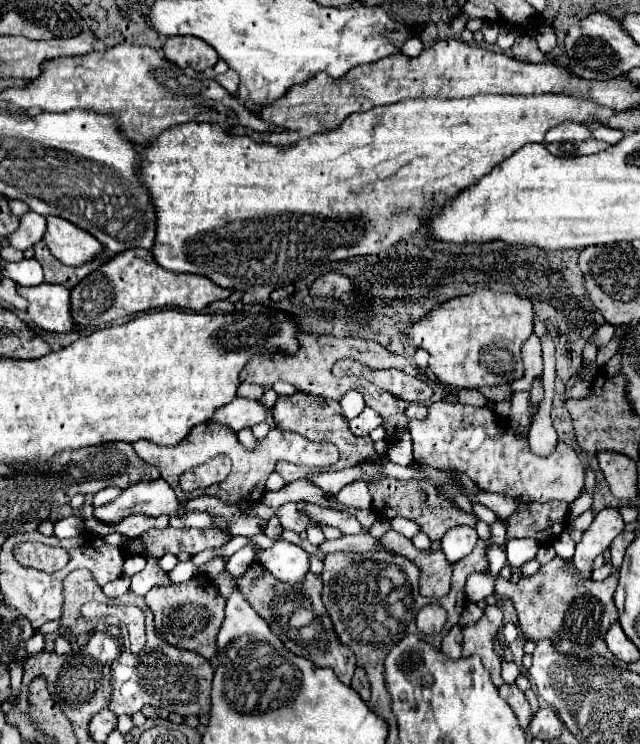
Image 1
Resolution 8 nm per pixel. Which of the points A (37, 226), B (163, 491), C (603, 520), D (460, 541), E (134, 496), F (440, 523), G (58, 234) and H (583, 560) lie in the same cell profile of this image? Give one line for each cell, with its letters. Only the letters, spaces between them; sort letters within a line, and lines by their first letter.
A
B E
C H
D
F
G

